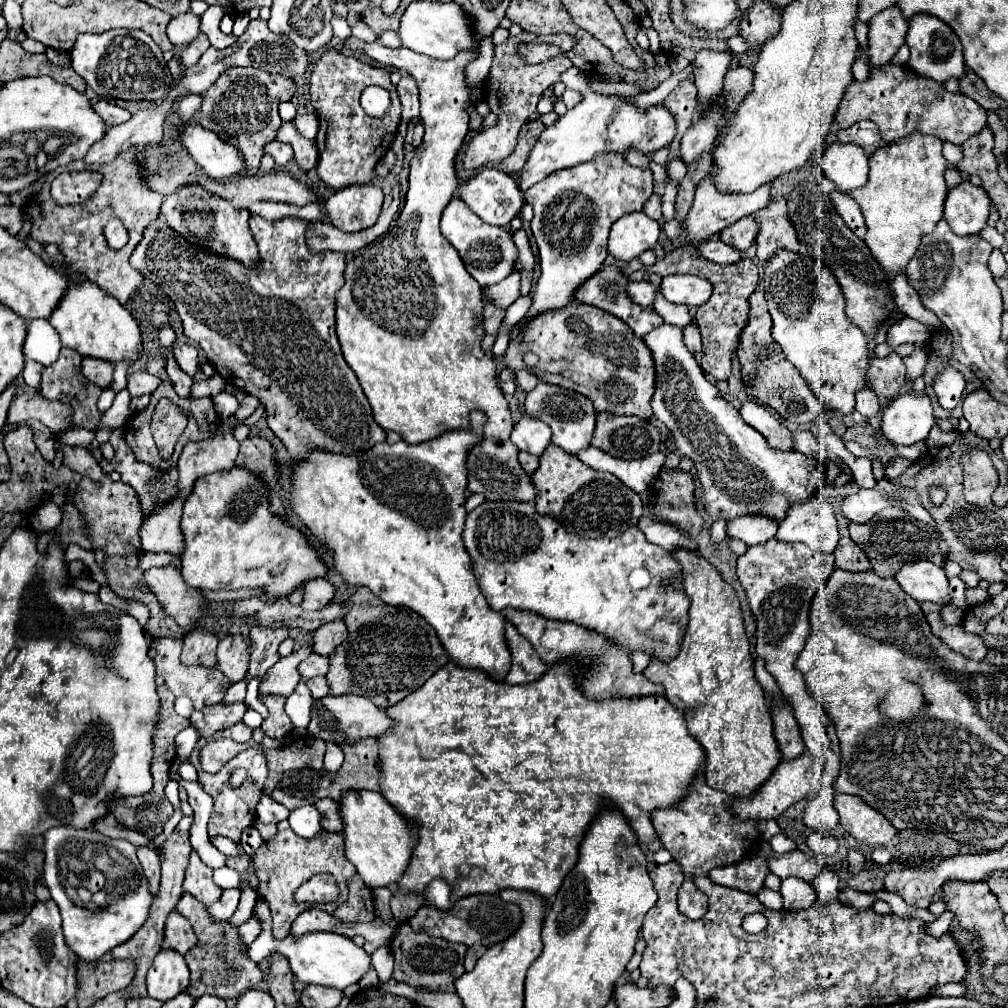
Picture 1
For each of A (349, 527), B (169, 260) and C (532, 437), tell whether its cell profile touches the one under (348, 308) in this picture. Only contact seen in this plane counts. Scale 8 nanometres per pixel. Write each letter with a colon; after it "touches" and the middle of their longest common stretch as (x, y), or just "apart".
A: touches (456, 429)
B: touches (345, 359)
C: touches (511, 440)

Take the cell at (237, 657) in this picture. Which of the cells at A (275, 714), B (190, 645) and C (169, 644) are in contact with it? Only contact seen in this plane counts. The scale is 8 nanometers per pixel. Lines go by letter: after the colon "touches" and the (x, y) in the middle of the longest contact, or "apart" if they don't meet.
A: apart
B: touches (216, 651)
C: touches (224, 675)

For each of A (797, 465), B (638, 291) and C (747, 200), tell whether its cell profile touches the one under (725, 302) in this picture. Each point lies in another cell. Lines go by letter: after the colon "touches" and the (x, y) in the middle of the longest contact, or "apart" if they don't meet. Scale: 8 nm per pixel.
A: touches (701, 369)
B: touches (638, 281)
C: touches (685, 245)

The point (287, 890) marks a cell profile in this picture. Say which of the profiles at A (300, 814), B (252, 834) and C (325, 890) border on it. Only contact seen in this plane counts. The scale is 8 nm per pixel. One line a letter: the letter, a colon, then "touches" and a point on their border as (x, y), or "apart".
A: touches (299, 834)
B: touches (257, 848)
C: touches (317, 902)

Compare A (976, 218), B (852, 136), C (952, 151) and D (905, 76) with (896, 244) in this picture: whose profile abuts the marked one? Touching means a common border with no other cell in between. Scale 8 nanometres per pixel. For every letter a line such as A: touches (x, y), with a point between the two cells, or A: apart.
A: touches (944, 204)
B: touches (876, 149)
C: touches (943, 154)
D: touches (914, 134)

